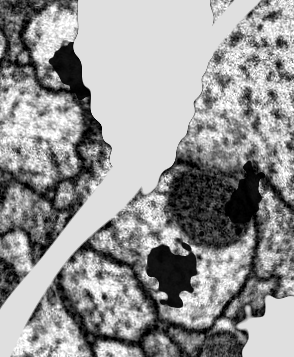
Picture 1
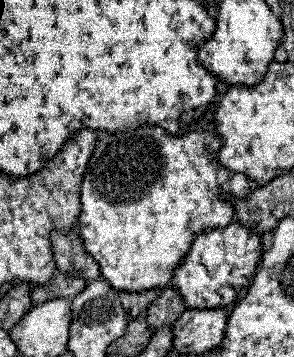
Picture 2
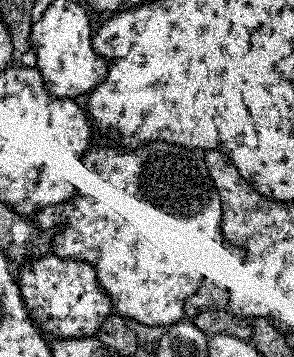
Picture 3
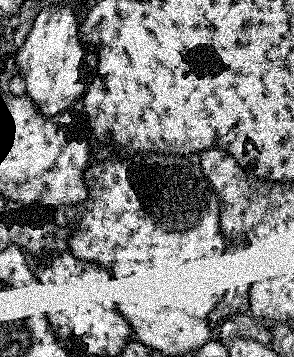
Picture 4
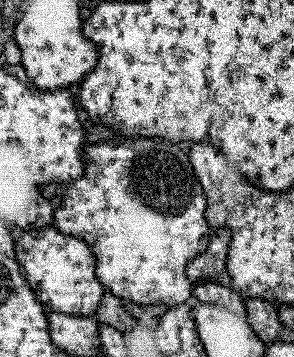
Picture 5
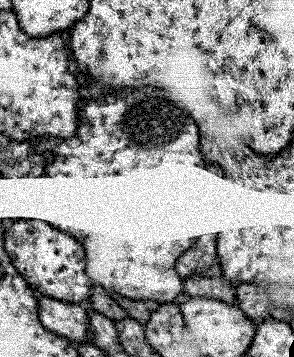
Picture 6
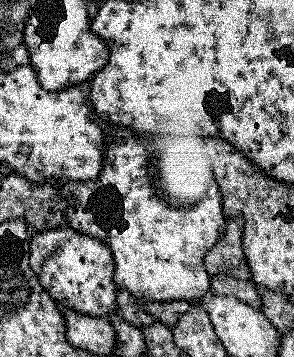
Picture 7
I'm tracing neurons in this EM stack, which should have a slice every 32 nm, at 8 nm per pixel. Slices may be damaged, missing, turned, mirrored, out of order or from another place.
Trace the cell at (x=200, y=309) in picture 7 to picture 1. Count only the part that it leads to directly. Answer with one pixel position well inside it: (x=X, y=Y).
(x=225, y=353)

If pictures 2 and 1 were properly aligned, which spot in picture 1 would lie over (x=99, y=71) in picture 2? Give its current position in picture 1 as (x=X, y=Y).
(x=234, y=106)

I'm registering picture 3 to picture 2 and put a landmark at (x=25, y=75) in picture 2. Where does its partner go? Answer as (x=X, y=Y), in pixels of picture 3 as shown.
(x=274, y=106)

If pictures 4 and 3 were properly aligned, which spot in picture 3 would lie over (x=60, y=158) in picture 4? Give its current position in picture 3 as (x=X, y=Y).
(x=63, y=139)

